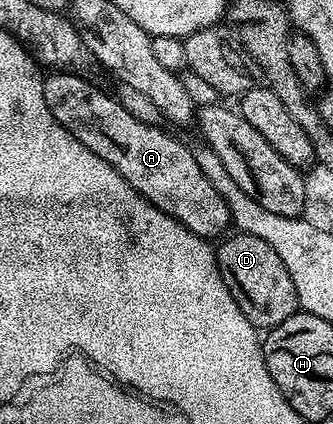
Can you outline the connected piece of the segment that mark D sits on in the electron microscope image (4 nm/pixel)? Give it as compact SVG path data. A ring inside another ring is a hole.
M240 232L232 234L221 242L224 242L221 246L216 247L216 260L222 280L229 286L234 300L251 325L257 330L273 329L298 311L299 299L293 278L269 242Z

